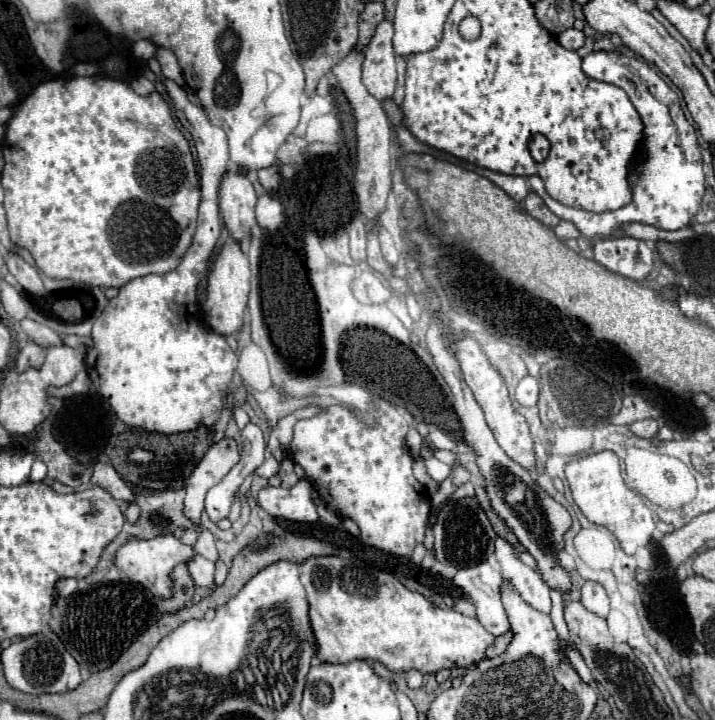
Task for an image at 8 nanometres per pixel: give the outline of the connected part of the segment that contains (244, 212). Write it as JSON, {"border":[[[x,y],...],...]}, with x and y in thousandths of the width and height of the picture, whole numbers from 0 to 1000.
{"border":[[[319,238],[308,257],[308,296],[324,332],[338,338],[358,315],[355,301],[358,268],[347,243],[330,243]]]}

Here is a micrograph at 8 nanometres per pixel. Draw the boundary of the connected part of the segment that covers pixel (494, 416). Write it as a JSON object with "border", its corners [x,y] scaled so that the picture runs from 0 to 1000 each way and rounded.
{"border":[[[646,468],[643,474],[638,474],[635,476],[635,490],[638,490],[641,501],[643,501],[643,510],[646,510],[646,518],[649,518],[649,529],[660,540],[669,563],[674,565],[674,571],[680,576],[680,585],[683,585],[697,618],[708,626],[708,632],[713,638],[727,643],[733,651],[747,654],[747,615],[744,615],[744,607],[741,607],[741,596],[738,596],[733,579],[719,571],[719,565],[716,565],[716,560],[710,554],[710,540],[705,535],[705,526],[685,507],[685,501],[680,499],[677,488],[671,485],[671,479],[663,471]]]}

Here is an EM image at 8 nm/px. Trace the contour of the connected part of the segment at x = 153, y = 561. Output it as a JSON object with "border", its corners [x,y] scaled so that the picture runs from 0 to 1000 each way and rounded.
{"border":[[[224,743],[207,751],[199,749],[182,749],[176,751],[165,765],[159,785],[176,796],[176,801],[187,810],[196,810],[201,818],[207,818],[215,829],[241,829],[241,793],[249,782],[263,782],[271,774],[271,763],[257,757],[243,743]]]}

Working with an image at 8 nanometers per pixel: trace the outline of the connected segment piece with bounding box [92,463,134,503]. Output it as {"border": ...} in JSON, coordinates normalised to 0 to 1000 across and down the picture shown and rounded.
{"border":[[[134,643],[131,646],[129,674],[137,674],[137,676],[148,679],[151,685],[157,685],[157,690],[162,690],[162,696],[182,699],[187,693],[185,679],[165,663],[165,657],[159,654],[159,649],[151,646],[151,643]]]}

